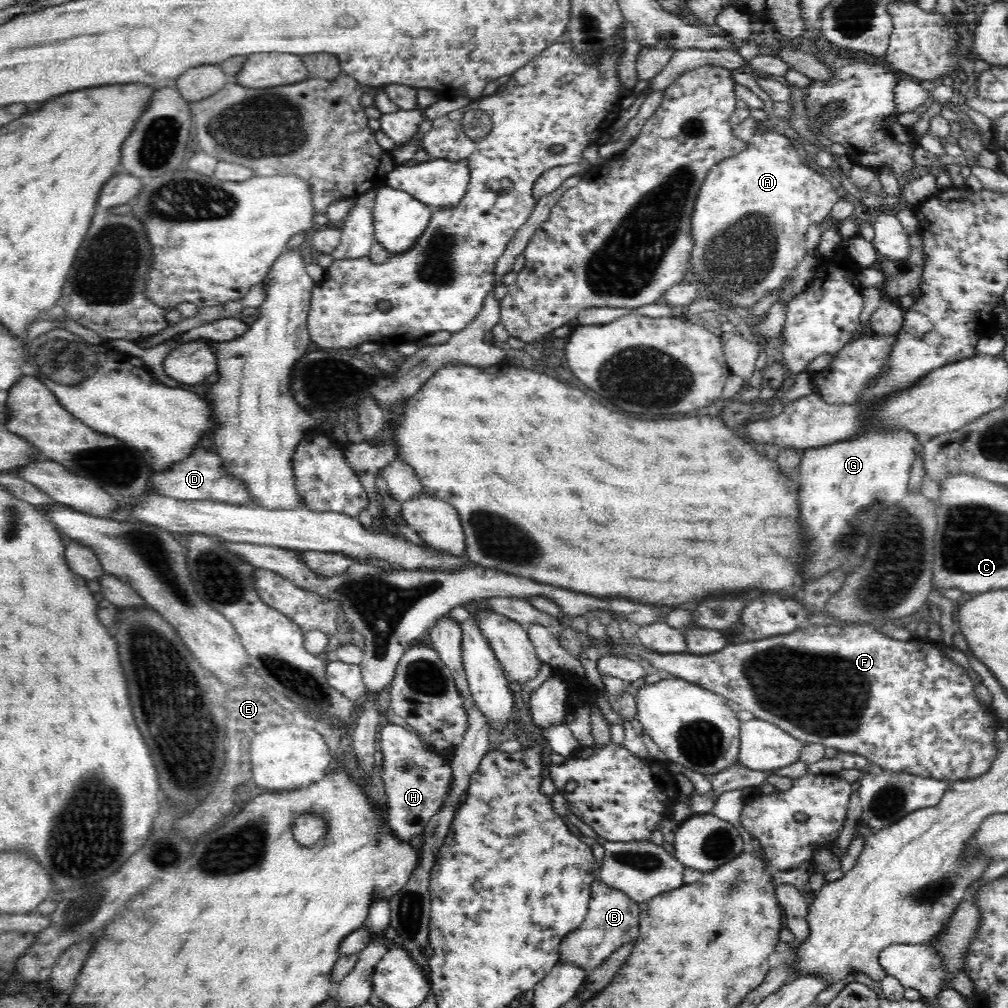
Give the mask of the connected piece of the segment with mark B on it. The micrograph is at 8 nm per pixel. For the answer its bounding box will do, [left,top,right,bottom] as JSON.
[557,880,640,973]

